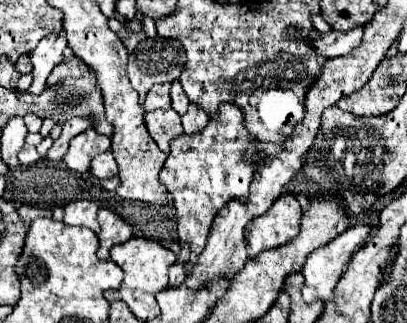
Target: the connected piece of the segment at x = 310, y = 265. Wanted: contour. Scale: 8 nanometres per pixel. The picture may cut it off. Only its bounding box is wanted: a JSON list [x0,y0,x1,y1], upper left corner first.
[301,228,365,300]

